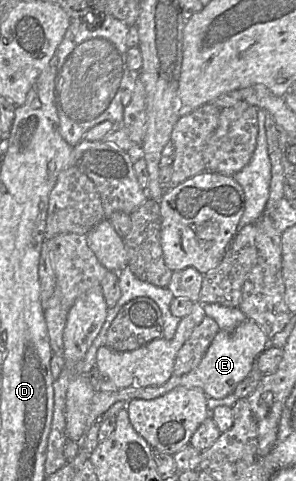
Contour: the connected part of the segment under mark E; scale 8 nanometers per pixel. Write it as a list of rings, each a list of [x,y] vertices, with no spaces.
[[[246,319],[233,331],[219,330],[200,364],[187,374],[181,376],[173,375],[161,386],[126,387],[113,392],[96,391],[92,399],[90,415],[87,419],[87,430],[118,401],[128,402],[133,399],[154,399],[179,386],[199,388],[208,397],[222,399],[233,393],[236,386],[248,375],[254,365],[256,365],[257,357],[268,346],[268,336],[257,323],[250,319]]]

